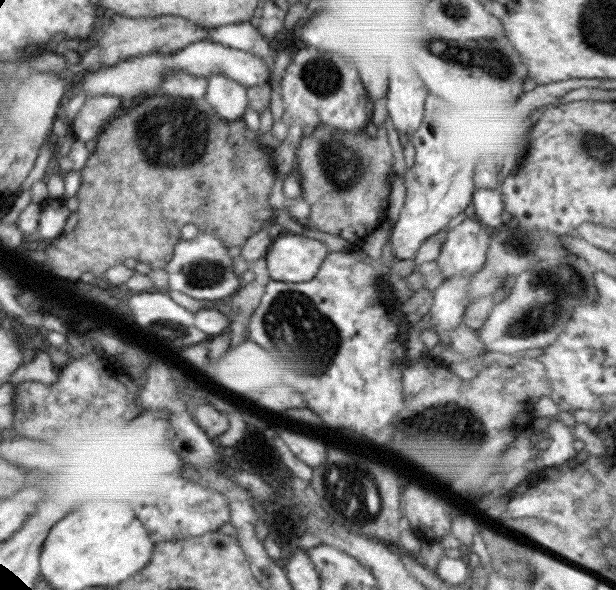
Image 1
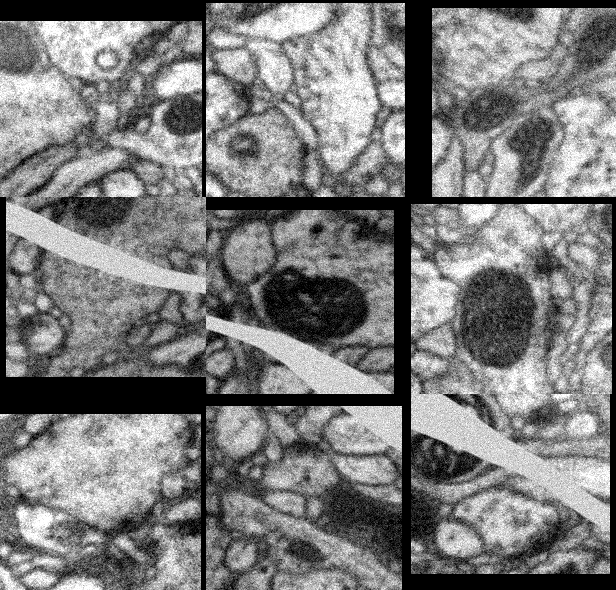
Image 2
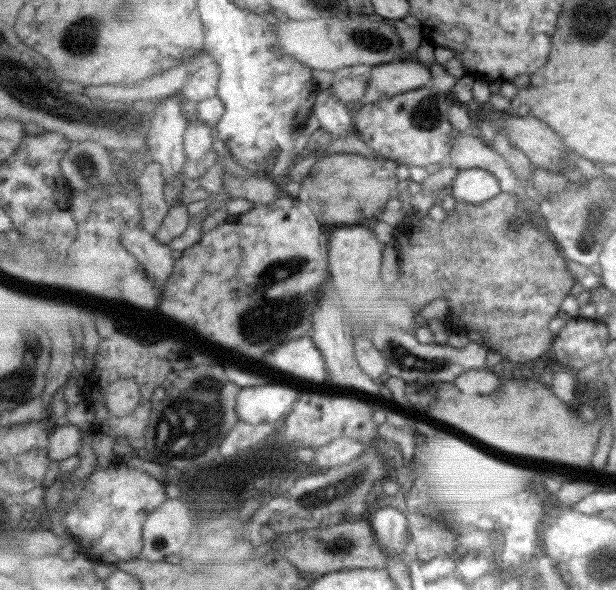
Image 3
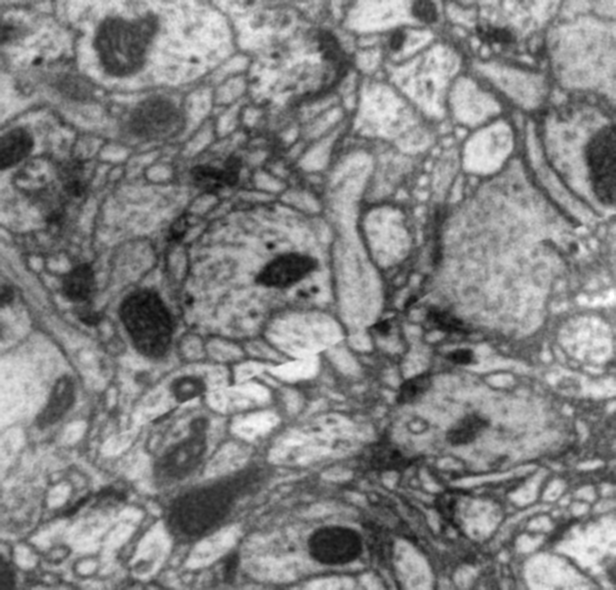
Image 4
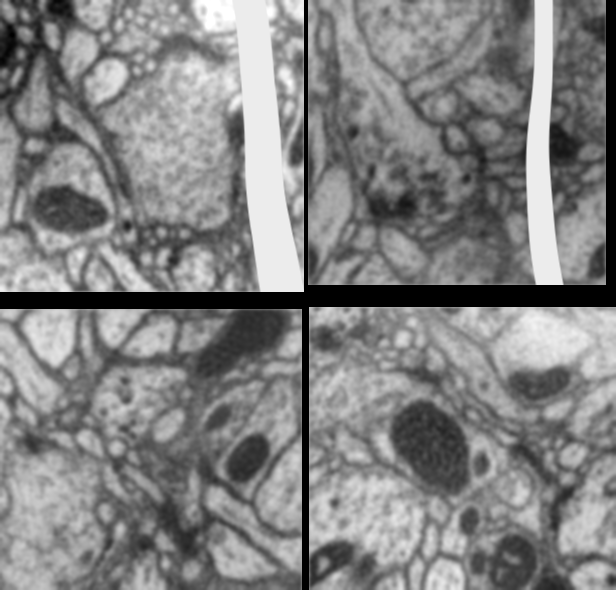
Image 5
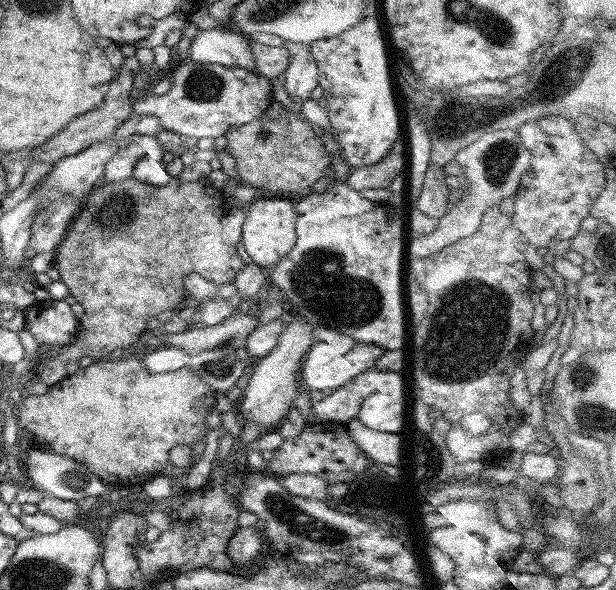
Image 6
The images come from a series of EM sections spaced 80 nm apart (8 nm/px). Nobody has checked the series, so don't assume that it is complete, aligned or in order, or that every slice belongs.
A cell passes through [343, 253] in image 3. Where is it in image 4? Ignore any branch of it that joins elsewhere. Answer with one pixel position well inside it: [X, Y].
[384, 226]

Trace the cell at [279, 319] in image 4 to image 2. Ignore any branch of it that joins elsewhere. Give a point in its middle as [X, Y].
[280, 386]

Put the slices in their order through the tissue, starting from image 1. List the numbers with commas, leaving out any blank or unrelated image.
1, 2, 6, 3, 5, 4

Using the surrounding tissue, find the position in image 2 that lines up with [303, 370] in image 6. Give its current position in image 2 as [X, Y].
[264, 388]

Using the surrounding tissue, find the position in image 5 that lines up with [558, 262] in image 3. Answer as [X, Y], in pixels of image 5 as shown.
[130, 198]

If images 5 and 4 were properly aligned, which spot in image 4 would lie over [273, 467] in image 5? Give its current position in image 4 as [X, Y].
[336, 574]

